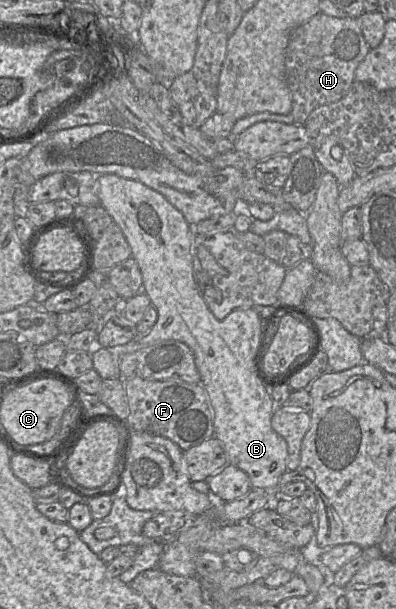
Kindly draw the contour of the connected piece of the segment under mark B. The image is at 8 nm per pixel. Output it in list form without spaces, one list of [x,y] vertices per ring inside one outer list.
[[[115,174],[98,175],[97,181],[100,205],[123,232],[131,248],[131,257],[136,261],[142,275],[142,292],[149,297],[158,314],[155,325],[147,335],[136,336],[127,344],[108,348],[113,359],[118,362],[118,371],[122,357],[144,347],[167,340],[187,345],[194,354],[200,383],[211,402],[214,437],[223,444],[228,464],[248,475],[252,489],[276,487],[281,476],[287,471],[288,449],[284,438],[271,426],[276,405],[259,372],[259,360],[268,334],[268,318],[264,322],[255,309],[236,309],[224,319],[217,319],[202,298],[194,278],[192,245],[195,233],[183,214],[162,194],[139,181]]]

